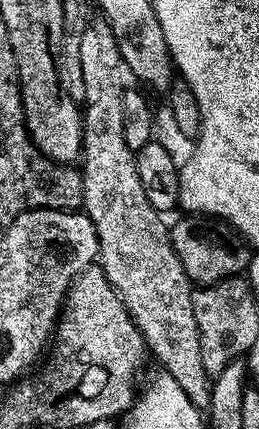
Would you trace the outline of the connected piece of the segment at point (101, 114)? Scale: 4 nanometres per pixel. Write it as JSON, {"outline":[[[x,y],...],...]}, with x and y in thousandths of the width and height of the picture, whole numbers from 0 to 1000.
{"outline":[[[394,37],[367,40],[297,91],[293,133],[320,177],[317,273],[320,336],[313,340],[309,387],[320,420],[320,497],[367,527],[382,559],[375,608],[413,650],[459,683],[475,713],[506,732],[506,744],[556,788],[560,809],[629,848],[637,869],[672,879],[699,897],[734,937],[776,960],[811,942],[819,888],[780,846],[776,783],[764,781],[761,748],[749,739],[741,678],[745,664],[718,643],[703,611],[668,583],[660,534],[633,517],[629,497],[602,490],[571,469],[533,406],[525,357],[483,324],[475,301],[475,219],[486,207],[486,168],[467,140],[463,107],[436,70]]]}

